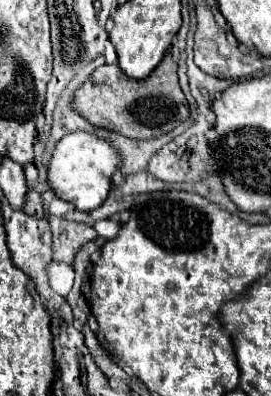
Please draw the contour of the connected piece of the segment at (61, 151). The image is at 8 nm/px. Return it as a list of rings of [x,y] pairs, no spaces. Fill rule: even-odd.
[[[75,131],[65,135],[51,157],[49,163],[49,185],[57,193],[57,197],[73,203],[81,211],[93,211],[97,209],[111,191],[111,179],[113,173],[121,169],[123,155],[117,151],[117,145],[113,141],[101,139],[95,133]]]

